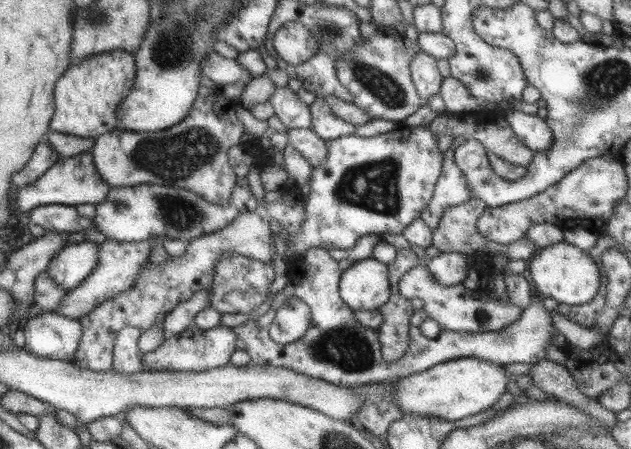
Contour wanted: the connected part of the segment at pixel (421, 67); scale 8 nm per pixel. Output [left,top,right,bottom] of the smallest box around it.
[410,51,443,104]

